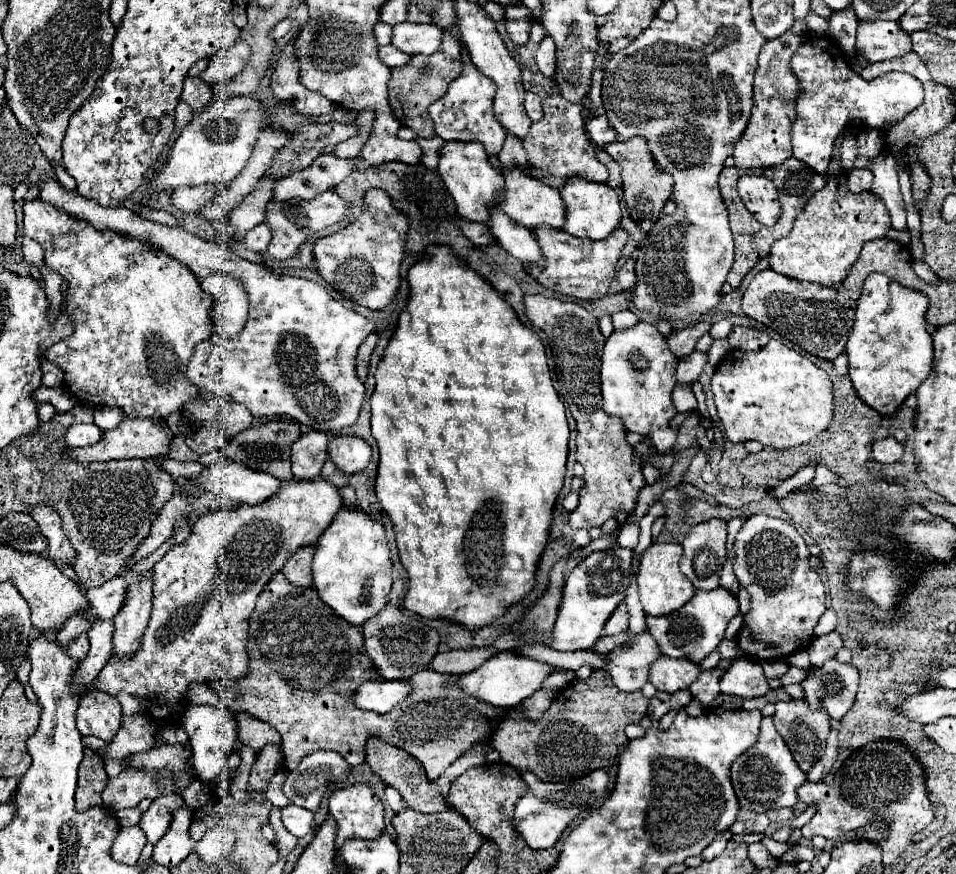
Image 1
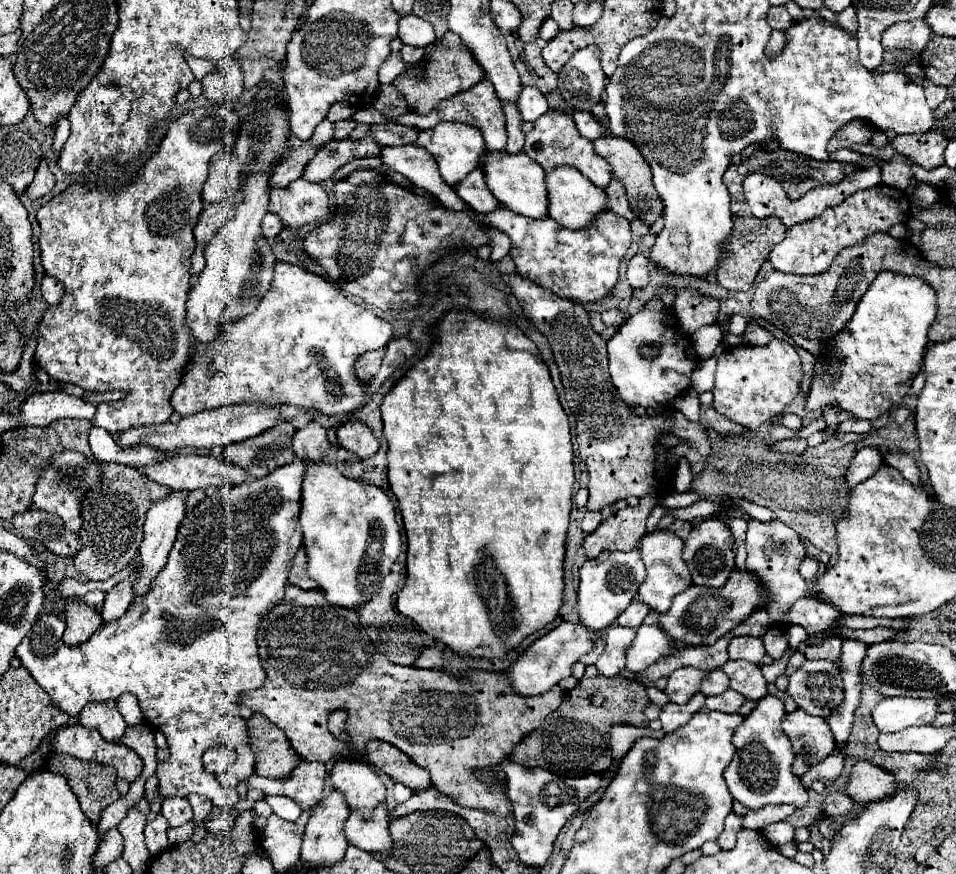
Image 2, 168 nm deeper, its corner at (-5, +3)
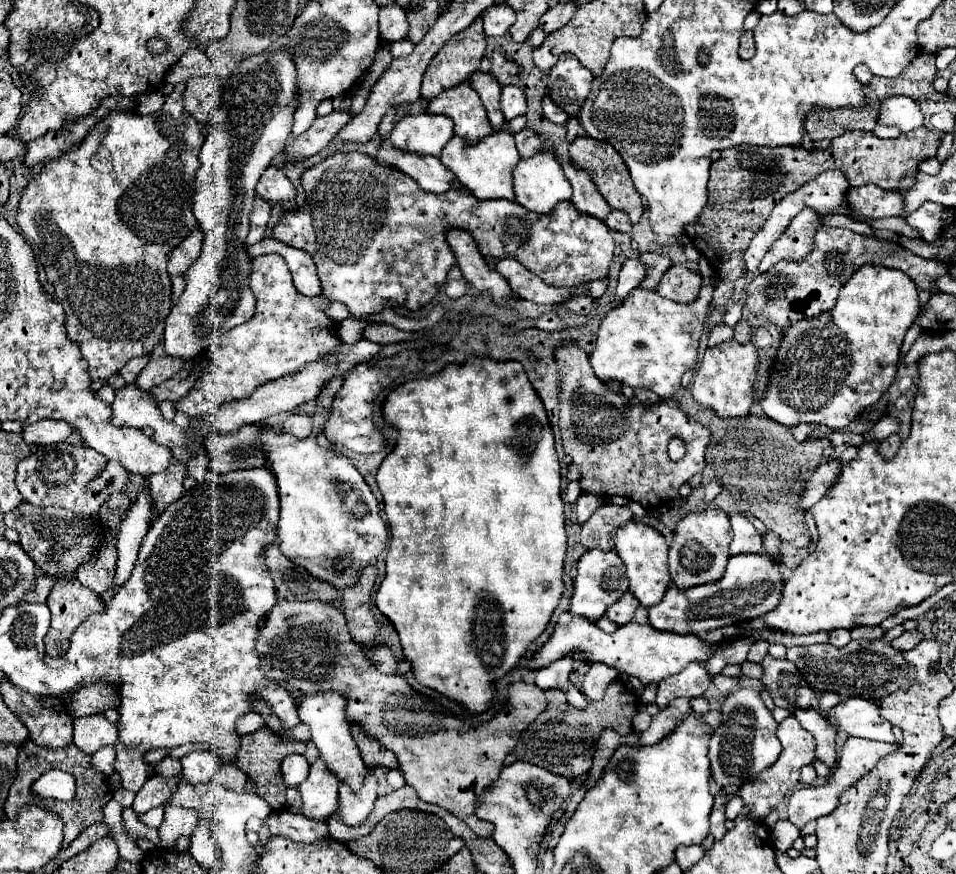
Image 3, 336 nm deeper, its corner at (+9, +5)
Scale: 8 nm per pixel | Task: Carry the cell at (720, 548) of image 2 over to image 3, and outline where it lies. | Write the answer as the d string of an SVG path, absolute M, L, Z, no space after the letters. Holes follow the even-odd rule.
M705 509L701 513L687 513L677 529L669 549L669 573L673 583L679 589L713 583L719 581L725 573L725 565L729 555L729 541L731 541L731 525L729 517L721 509Z

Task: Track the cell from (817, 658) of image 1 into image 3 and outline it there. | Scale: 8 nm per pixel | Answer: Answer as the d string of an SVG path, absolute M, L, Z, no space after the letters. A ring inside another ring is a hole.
M885 635L879 641L851 641L843 649L833 647L831 643L807 645L807 647L789 647L787 659L797 665L807 683L817 691L833 691L841 697L865 697L879 701L881 697L895 693L897 689L907 689L915 681L913 665L903 659L903 653L891 647L889 637Z

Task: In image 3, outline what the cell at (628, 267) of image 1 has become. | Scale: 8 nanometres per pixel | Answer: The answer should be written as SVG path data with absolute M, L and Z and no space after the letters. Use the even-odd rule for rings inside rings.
M627 259L621 267L619 281L617 281L617 299L625 299L645 277L645 265L639 259Z

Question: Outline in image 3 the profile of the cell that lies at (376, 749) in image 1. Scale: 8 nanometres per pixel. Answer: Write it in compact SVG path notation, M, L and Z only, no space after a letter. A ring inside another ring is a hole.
M357 725L351 727L351 735L361 751L361 757L363 757L363 763L367 767L387 767L387 769L397 769L399 767L399 761L397 757L389 751L389 749L383 749L375 739L367 737Z

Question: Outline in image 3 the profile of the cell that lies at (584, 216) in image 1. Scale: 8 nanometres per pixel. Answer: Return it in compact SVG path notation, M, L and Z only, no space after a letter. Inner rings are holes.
M545 151L521 159L513 171L517 203L535 213L551 213L559 201L571 199L571 185L555 157Z

